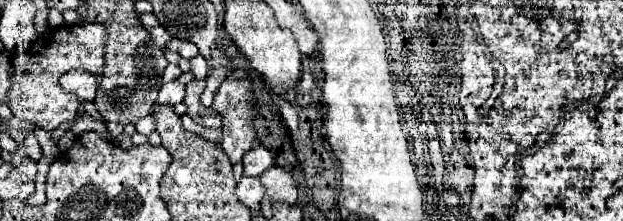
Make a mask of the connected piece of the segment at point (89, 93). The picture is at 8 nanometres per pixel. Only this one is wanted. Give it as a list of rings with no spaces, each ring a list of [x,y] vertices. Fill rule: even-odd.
[[[70,70],[68,74],[60,76],[60,86],[62,86],[62,90],[76,94],[82,102],[94,100],[96,88],[98,88],[98,78],[94,74],[88,74],[86,70]]]

